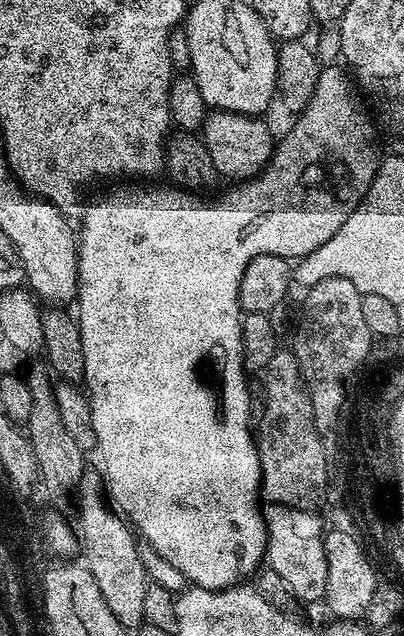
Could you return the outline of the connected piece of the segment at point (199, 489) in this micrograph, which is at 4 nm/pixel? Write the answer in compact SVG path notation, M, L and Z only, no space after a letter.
M328 64L320 71L317 80L317 87L314 88L313 98L306 104L303 111L295 115L292 127L284 134L284 139L275 143L272 160L256 175L255 178L250 178L241 181L233 190L225 192L221 198L216 198L213 202L203 202L195 193L189 192L187 189L177 188L175 185L167 184L168 186L148 186L152 184L124 184L121 190L112 190L105 198L100 198L97 202L92 202L84 210L84 227L79 227L78 230L78 253L80 259L78 260L78 284L76 285L76 296L74 299L74 306L80 309L80 316L78 315L78 323L80 327L80 334L82 340L82 354L81 357L85 360L85 374L83 378L83 385L86 387L86 400L92 405L92 423L94 424L94 438L96 439L96 450L100 458L104 461L102 465L102 473L106 479L106 494L110 499L111 505L115 507L121 515L126 516L127 521L138 531L139 537L144 538L152 545L151 553L158 558L165 558L171 566L176 568L191 585L201 586L207 590L226 590L230 586L239 586L245 580L251 579L253 575L261 569L262 563L266 558L266 547L268 545L268 531L264 529L264 515L261 509L257 506L256 498L258 499L258 487L260 485L260 457L256 455L256 444L254 441L253 431L248 431L248 419L250 413L248 410L248 394L247 386L249 379L246 377L244 369L244 353L242 352L242 328L240 327L240 320L242 311L240 309L240 285L242 284L242 276L246 272L246 268L257 258L263 254L270 256L278 256L279 258L287 258L289 260L299 260L304 258L310 252L314 252L318 248L322 248L322 244L326 244L326 240L330 240L330 236L334 236L334 232L338 232L338 228L342 228L342 224L346 224L346 220L350 220L350 212L354 212L354 208L358 208L358 204L366 196L366 192L370 188L370 184L376 178L376 173L382 161L382 153L376 147L376 134L378 138L377 127L373 123L368 110L365 109L365 103L358 97L356 99L357 91L354 89L354 82L351 77L343 69L342 71L336 67L336 64Z

